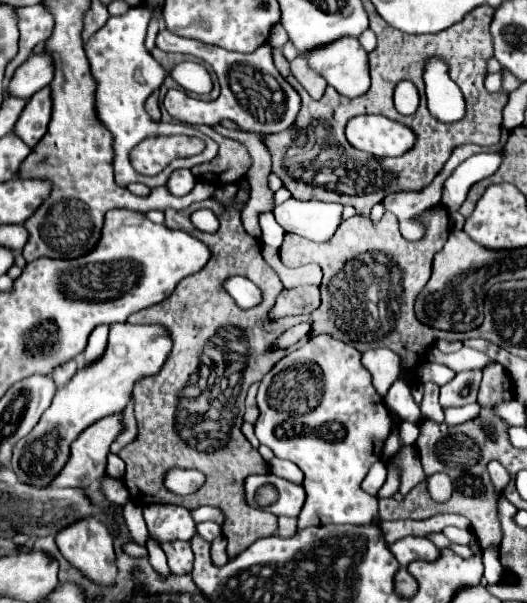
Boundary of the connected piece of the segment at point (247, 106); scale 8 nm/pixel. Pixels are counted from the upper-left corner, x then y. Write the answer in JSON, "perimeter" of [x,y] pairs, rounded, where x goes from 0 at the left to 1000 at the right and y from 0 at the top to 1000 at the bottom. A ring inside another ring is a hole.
{"perimeter":[[[306,50],[298,56],[298,76],[313,86],[340,86],[340,90],[362,90],[370,96],[381,96],[404,113],[419,139],[416,163],[400,169],[355,159],[340,146],[321,148],[309,172],[313,172],[313,182],[332,199],[355,202],[355,206],[393,206],[393,209],[408,209],[423,199],[438,199],[465,219],[495,219],[495,222],[522,222],[556,209],[571,182],[571,163],[518,109],[510,73],[495,76],[480,90],[457,90],[457,86],[435,86],[416,76],[385,73],[378,66],[359,66],[359,63],[324,56],[321,50]]]}

